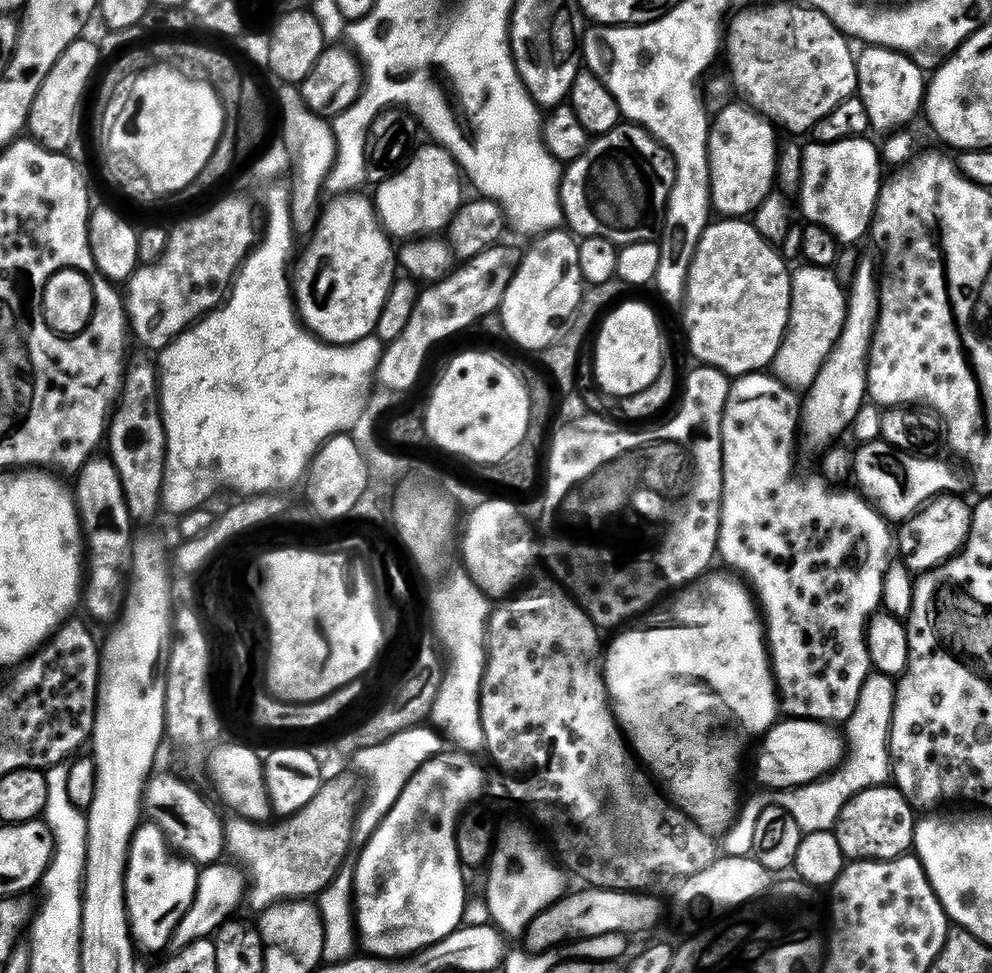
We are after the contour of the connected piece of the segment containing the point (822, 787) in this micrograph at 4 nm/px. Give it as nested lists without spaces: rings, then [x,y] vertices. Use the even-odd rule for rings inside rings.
[[[869,676],[854,714],[846,725],[849,737],[846,740],[846,755],[839,767],[810,784],[775,793],[775,807],[785,808],[804,833],[833,831],[846,802],[850,802],[862,790],[882,788],[892,780],[890,741],[897,687],[897,681],[891,676]]]

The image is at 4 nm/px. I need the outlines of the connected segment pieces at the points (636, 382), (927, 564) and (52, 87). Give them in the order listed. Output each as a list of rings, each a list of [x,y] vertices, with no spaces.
[[[623,304],[613,307],[603,317],[604,325],[602,320],[600,337],[596,340],[596,380],[602,391],[615,398],[633,396],[646,390],[646,386],[658,378],[666,362],[659,318],[644,304]]]
[[[949,494],[932,501],[923,512],[911,516],[903,521],[898,528],[898,552],[902,555],[902,562],[913,574],[927,574],[935,572],[937,568],[959,556],[968,536],[972,533],[972,514],[974,508],[967,504],[964,498],[956,494]]]
[[[89,38],[75,40],[54,62],[54,70],[46,74],[46,82],[42,82],[42,90],[38,90],[38,98],[34,98],[34,106],[30,110],[27,131],[31,139],[52,152],[61,154],[69,151],[68,147],[76,140],[80,132],[80,107],[84,104],[84,95],[88,92],[88,83],[97,75],[96,67],[100,64],[100,48]]]

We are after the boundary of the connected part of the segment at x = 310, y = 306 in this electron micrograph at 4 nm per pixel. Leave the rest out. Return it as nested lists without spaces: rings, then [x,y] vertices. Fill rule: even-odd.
[[[360,230],[362,234],[358,236],[364,244],[360,248],[352,248],[358,252],[358,256],[362,254],[362,262],[358,260],[354,266],[354,270],[348,270],[346,266],[338,264],[338,260],[334,260],[334,264],[324,270],[324,282],[318,284],[316,288],[316,296],[308,298],[306,294],[304,300],[295,300],[302,302],[302,307],[298,309],[301,321],[306,325],[309,332],[313,336],[319,336],[326,344],[335,344],[343,346],[345,344],[357,344],[359,340],[364,340],[368,336],[373,335],[376,331],[376,323],[382,314],[382,306],[386,306],[386,298],[390,294],[392,285],[398,279],[398,252],[394,247],[393,241],[387,232],[376,236],[372,232],[368,232],[368,238],[364,238],[364,230]]]

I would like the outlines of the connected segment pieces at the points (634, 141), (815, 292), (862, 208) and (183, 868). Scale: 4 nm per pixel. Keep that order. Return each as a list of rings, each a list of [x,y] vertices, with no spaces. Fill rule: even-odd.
[[[631,122],[621,123],[604,136],[597,136],[588,149],[573,164],[563,169],[560,182],[560,206],[564,210],[567,227],[577,237],[597,236],[606,238],[618,246],[637,244],[647,240],[655,241],[657,229],[648,228],[665,215],[668,199],[676,181],[676,164],[667,152],[645,128]]]
[[[804,268],[795,269],[792,272],[792,309],[790,310],[790,322],[784,335],[782,346],[778,350],[774,361],[774,375],[776,379],[788,385],[793,390],[807,390],[818,378],[822,366],[830,358],[834,346],[844,329],[844,320],[848,316],[848,297],[846,288],[840,285],[840,280],[835,276],[832,268]]]
[[[871,139],[834,140],[831,142],[812,142],[804,152],[804,173],[800,176],[800,208],[804,211],[808,224],[817,224],[836,237],[841,245],[856,244],[863,236],[869,235],[872,221],[876,215],[876,203],[880,197],[880,164],[882,152],[871,144]]]
[[[141,823],[128,852],[128,918],[135,943],[148,952],[164,952],[176,927],[196,900],[200,872],[192,861],[174,854],[157,824]]]

